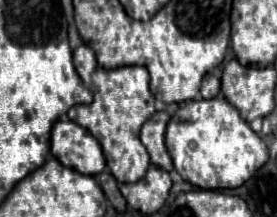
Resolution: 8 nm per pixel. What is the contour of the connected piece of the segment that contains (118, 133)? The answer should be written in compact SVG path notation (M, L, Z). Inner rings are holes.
M80 45L74 49L74 67L86 87L92 91L94 101L90 105L74 105L68 111L68 119L88 129L102 145L106 163L118 183L134 183L146 175L150 167L150 155L140 141L140 127L154 113L154 95L150 93L150 77L146 67L118 67L90 71L90 47Z

